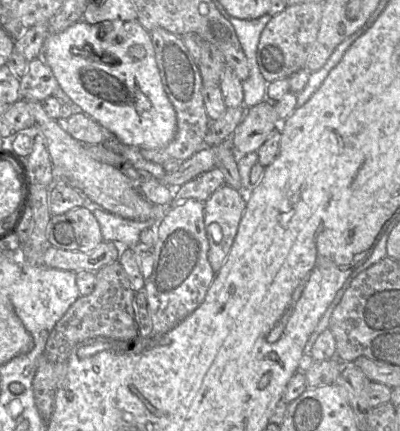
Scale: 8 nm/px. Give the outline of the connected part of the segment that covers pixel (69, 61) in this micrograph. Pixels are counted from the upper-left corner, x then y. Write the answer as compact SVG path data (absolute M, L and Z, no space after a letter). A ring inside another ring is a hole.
M81 19L61 33L49 34L44 41L42 59L71 100L120 143L138 149L165 147L176 132L176 112L162 84L150 31L137 20L104 21L104 26L107 30Z

